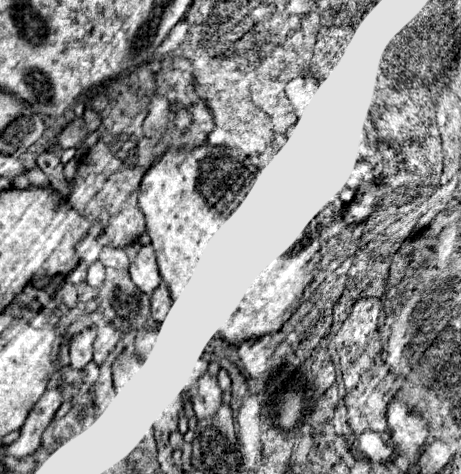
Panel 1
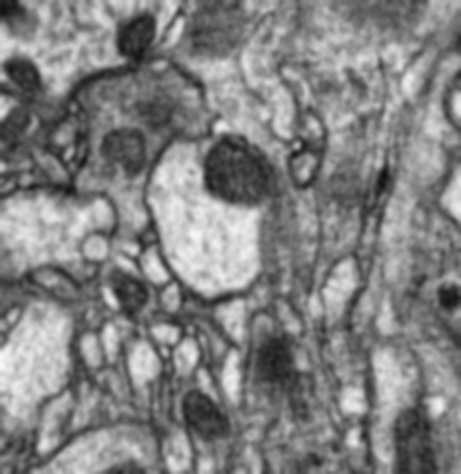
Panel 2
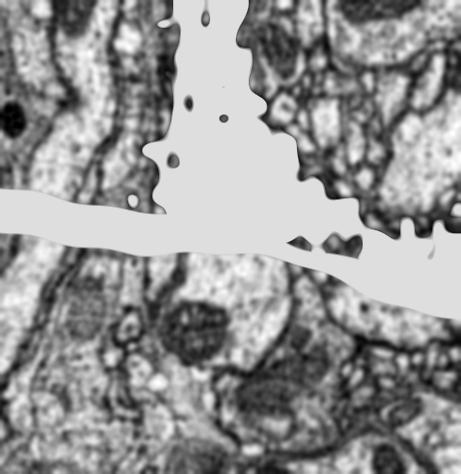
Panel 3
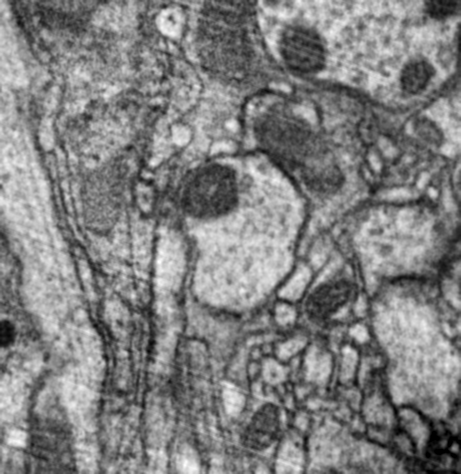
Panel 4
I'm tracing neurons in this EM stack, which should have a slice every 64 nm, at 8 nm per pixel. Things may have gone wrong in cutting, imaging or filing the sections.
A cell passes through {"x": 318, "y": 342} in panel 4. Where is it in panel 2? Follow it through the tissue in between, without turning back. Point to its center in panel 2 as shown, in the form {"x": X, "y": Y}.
{"x": 146, "y": 367}

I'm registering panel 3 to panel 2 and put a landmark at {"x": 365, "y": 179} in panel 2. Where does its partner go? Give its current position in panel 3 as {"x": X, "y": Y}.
{"x": 69, "y": 302}

